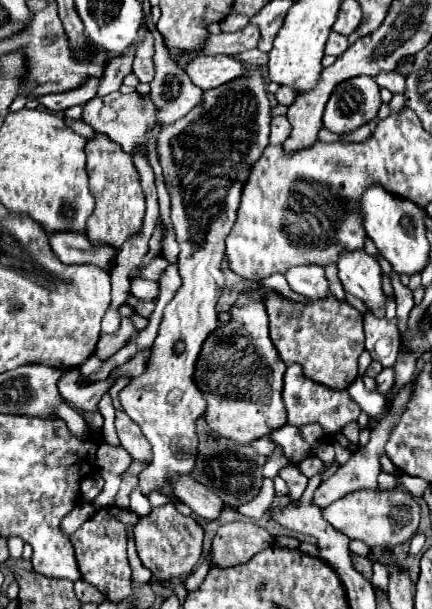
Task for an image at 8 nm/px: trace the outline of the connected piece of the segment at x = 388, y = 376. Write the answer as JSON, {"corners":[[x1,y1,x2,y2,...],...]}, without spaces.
{"corners":[[383,368,383,372,375,378,375,382,377,382,377,392,387,394,393,386,393,368]]}

